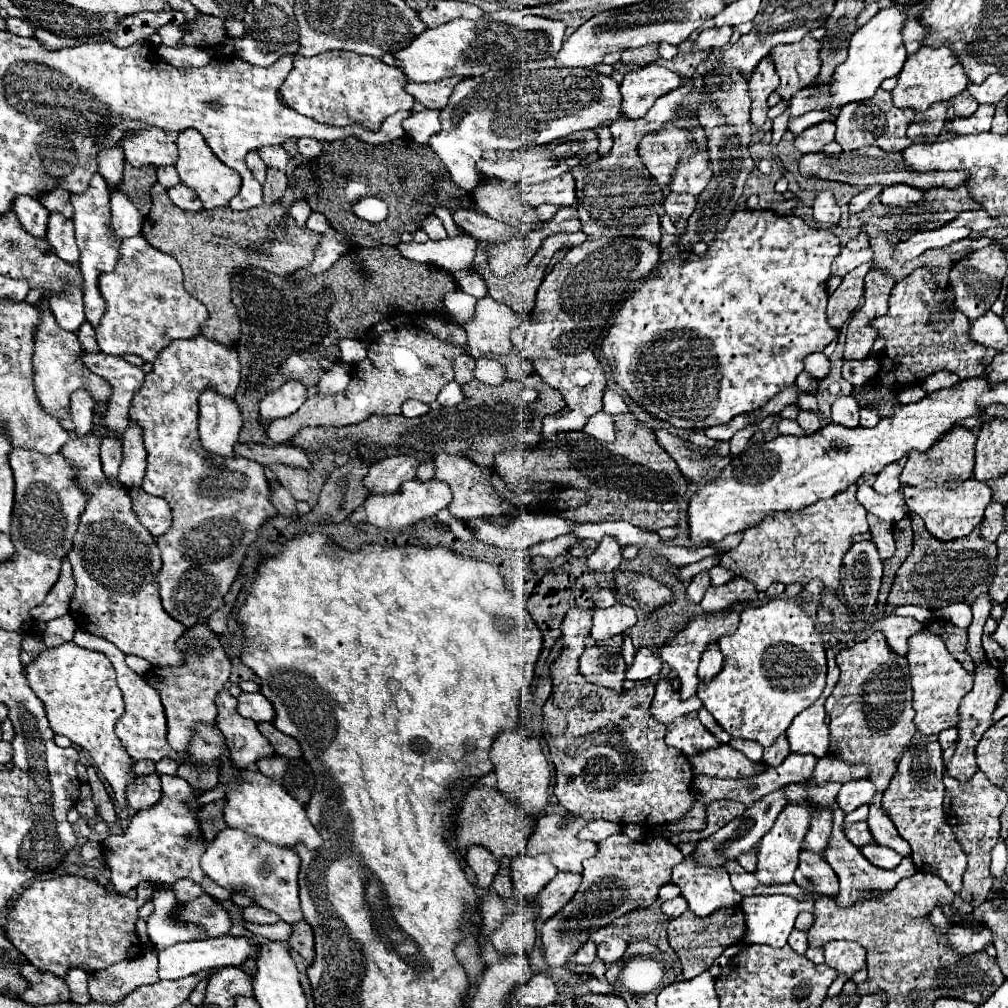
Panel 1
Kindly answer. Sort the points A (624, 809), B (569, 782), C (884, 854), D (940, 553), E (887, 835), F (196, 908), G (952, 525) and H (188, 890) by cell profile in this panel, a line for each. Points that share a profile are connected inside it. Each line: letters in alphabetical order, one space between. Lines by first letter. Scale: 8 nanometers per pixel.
A B
C
D
E
F
G
H

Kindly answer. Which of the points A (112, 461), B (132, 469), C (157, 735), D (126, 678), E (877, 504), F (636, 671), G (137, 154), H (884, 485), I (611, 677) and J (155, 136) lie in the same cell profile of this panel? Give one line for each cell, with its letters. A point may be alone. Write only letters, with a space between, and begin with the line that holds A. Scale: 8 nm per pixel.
A
B
C D
E
F
G J
H
I

